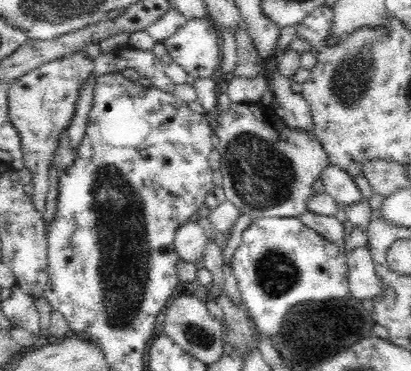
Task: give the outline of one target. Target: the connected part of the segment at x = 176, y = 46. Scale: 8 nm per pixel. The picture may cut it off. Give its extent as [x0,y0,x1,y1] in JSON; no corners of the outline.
[161,18,221,80]

